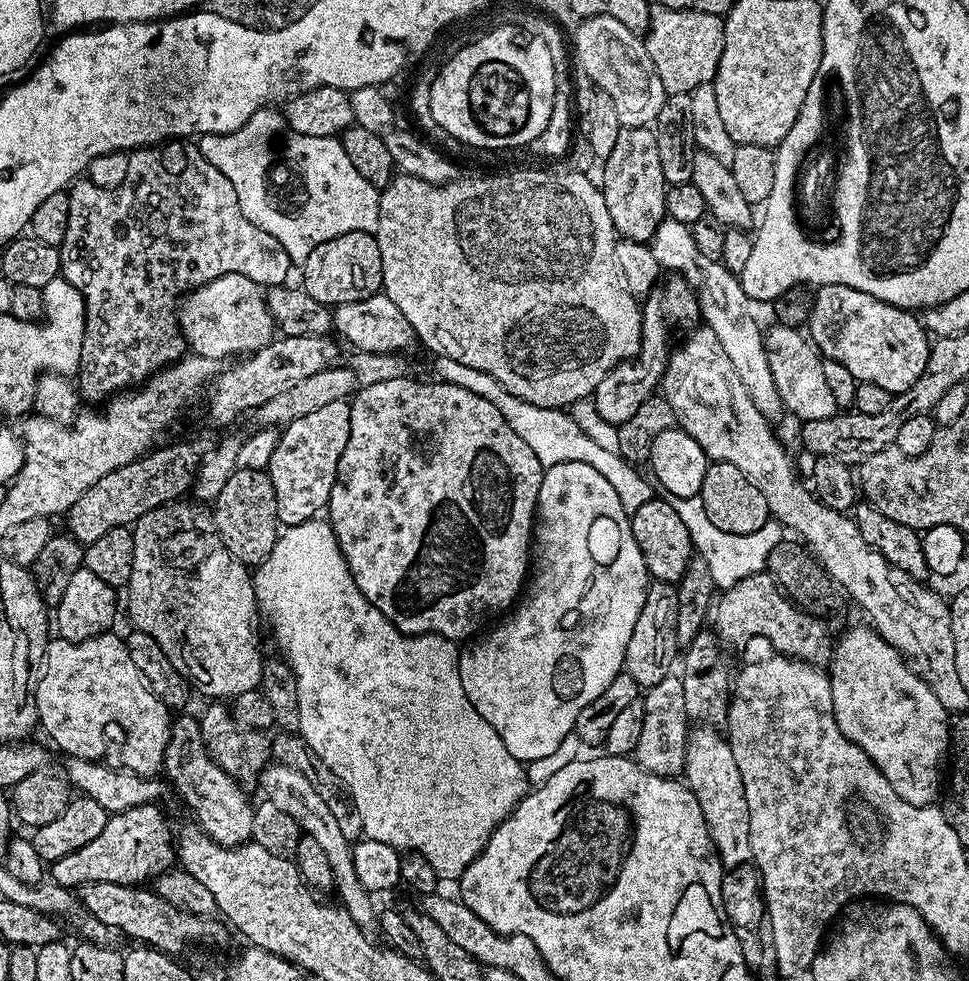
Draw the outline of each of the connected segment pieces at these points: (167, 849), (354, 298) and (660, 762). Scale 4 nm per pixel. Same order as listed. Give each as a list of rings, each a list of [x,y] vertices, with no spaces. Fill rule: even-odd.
[[[143,804],[109,815],[102,834],[86,842],[82,850],[66,854],[66,858],[51,861],[50,880],[63,888],[79,889],[86,882],[118,882],[144,886],[153,878],[173,867],[178,852],[174,847],[174,832],[168,829],[156,804]]]
[[[371,232],[338,234],[338,238],[330,238],[314,246],[314,250],[310,250],[310,258],[306,258],[302,266],[302,272],[304,292],[310,294],[314,302],[329,306],[362,302],[362,298],[377,295],[384,286],[382,250]]]
[[[673,674],[662,678],[654,686],[650,686],[642,696],[644,717],[642,718],[642,734],[638,737],[638,746],[634,759],[642,770],[650,774],[676,778],[683,773],[686,762],[686,746],[690,721],[686,714],[683,682],[679,675]]]

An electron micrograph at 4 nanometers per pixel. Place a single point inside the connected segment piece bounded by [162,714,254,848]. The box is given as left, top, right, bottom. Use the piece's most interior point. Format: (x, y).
(218, 803)

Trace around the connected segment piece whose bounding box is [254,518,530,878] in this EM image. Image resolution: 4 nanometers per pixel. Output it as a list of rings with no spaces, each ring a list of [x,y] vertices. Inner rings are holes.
[[[317,518],[315,520],[307,520],[301,524],[293,524],[285,527],[283,531],[277,535],[276,545],[274,550],[270,550],[270,554],[261,564],[255,569],[254,583],[256,585],[256,602],[257,605],[268,620],[272,623],[272,636],[276,639],[276,644],[281,648],[283,659],[287,661],[289,667],[292,668],[293,674],[297,678],[298,686],[298,703],[299,703],[299,717],[301,718],[301,726],[299,735],[304,737],[304,741],[310,746],[312,753],[317,756],[322,762],[326,762],[326,766],[330,766],[330,770],[338,777],[344,789],[348,791],[348,796],[352,800],[353,806],[358,810],[358,815],[362,817],[362,826],[364,827],[364,836],[374,842],[386,842],[390,846],[410,852],[417,852],[422,854],[422,858],[426,858],[426,862],[430,862],[430,866],[434,866],[434,870],[440,878],[459,878],[466,870],[466,866],[470,866],[470,862],[474,862],[474,858],[479,856],[480,851],[488,845],[488,837],[492,835],[492,831],[505,820],[506,817],[516,809],[517,802],[524,797],[529,791],[530,785],[528,783],[527,774],[525,772],[525,765],[514,758],[514,754],[510,754],[510,750],[506,750],[506,742],[502,742],[502,738],[498,738],[498,734],[494,730],[494,726],[490,726],[490,722],[486,722],[482,718],[482,714],[478,714],[478,710],[474,710],[474,706],[470,702],[470,698],[466,698],[466,690],[462,690],[462,678],[458,670],[458,662],[460,661],[461,649],[458,647],[457,641],[448,640],[444,636],[409,636],[400,632],[395,626],[381,614],[377,608],[368,601],[362,594],[362,590],[358,588],[352,572],[348,568],[346,558],[340,552],[340,547],[336,541],[336,535],[332,529],[331,524],[327,519]]]

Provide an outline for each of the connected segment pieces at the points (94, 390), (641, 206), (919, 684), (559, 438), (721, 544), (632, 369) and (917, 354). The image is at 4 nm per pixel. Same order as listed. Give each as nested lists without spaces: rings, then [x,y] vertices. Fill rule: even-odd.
[[[177,138],[159,146],[137,148],[128,156],[126,178],[115,189],[94,186],[94,182],[80,178],[67,189],[67,193],[70,216],[66,218],[66,238],[62,238],[59,247],[60,276],[66,282],[70,282],[70,286],[74,286],[74,290],[78,290],[78,294],[84,299],[84,337],[82,338],[82,362],[78,373],[78,389],[85,401],[104,402],[131,389],[133,385],[143,385],[149,376],[159,372],[161,368],[167,368],[169,364],[176,363],[181,356],[185,355],[186,345],[184,335],[180,333],[177,308],[181,299],[195,288],[214,282],[214,278],[222,278],[222,274],[246,274],[246,278],[250,278],[265,289],[278,288],[289,283],[288,275],[294,271],[290,254],[286,254],[282,242],[278,242],[274,234],[266,234],[262,226],[254,226],[254,222],[246,218],[238,202],[238,190],[234,190],[234,182],[230,182],[230,178],[226,178],[226,174],[222,174],[218,166],[214,166],[204,157],[195,143]]]
[[[622,126],[618,132],[617,144],[600,168],[600,189],[617,235],[636,244],[651,243],[653,234],[667,215],[665,194],[668,189],[662,162],[659,161],[655,131],[651,127]]]
[[[865,626],[865,628],[849,627],[839,637],[832,653],[830,679],[832,682],[832,697],[834,698],[834,710],[832,713],[838,722],[838,730],[842,730],[845,738],[850,742],[854,742],[854,746],[861,748],[874,762],[874,766],[878,766],[878,770],[882,770],[886,782],[890,782],[890,786],[894,786],[894,794],[898,794],[898,798],[902,798],[919,808],[931,805],[935,801],[932,799],[936,795],[936,799],[941,795],[942,776],[940,780],[939,764],[944,760],[944,751],[947,753],[950,748],[950,716],[949,713],[944,711],[942,702],[938,702],[938,698],[934,698],[934,690],[930,690],[930,686],[926,682],[922,682],[922,678],[912,671],[911,667],[906,663],[905,657],[896,652],[875,630],[868,626]]]
[[[448,356],[439,357],[435,363],[436,372],[440,375],[437,377],[443,383],[457,384],[494,402],[498,406],[498,410],[504,413],[510,430],[514,430],[514,434],[518,434],[518,438],[522,438],[522,442],[526,442],[526,446],[530,446],[530,450],[534,450],[534,454],[543,468],[558,466],[562,462],[586,462],[586,466],[594,466],[594,470],[598,470],[598,474],[602,474],[602,478],[606,478],[606,482],[610,482],[610,486],[614,486],[614,490],[622,502],[622,510],[626,510],[629,514],[638,511],[644,503],[653,500],[653,481],[647,475],[645,475],[646,477],[640,476],[639,467],[629,464],[627,460],[620,459],[617,454],[602,450],[602,447],[598,446],[589,435],[582,432],[581,427],[565,409],[543,408],[534,406],[530,402],[522,402],[522,398],[514,398],[514,394],[506,392],[497,380],[490,378],[490,374],[486,374],[482,370],[474,370],[474,366],[462,366],[462,362],[454,362]]]
[[[692,495],[690,498],[671,497],[669,503],[677,511],[678,518],[681,518],[686,528],[690,530],[692,545],[697,555],[709,566],[711,577],[720,590],[734,586],[747,576],[763,571],[767,567],[770,551],[774,550],[778,542],[784,538],[783,525],[771,518],[763,524],[762,530],[756,530],[753,534],[730,534],[729,531],[719,529],[707,517],[700,495]]]
[[[668,278],[672,280],[665,279],[663,282],[657,283],[656,287],[652,289],[651,292],[648,293],[646,299],[643,301],[642,304],[642,311],[640,314],[640,321],[642,322],[642,339],[640,339],[640,352],[636,355],[633,359],[625,360],[623,364],[619,364],[614,370],[610,370],[606,374],[606,378],[602,378],[602,382],[598,382],[598,386],[596,387],[594,393],[594,399],[596,402],[598,413],[606,420],[606,422],[610,422],[617,426],[624,424],[626,422],[626,418],[631,418],[633,414],[636,413],[638,410],[638,406],[642,406],[642,402],[646,402],[648,399],[653,396],[653,394],[661,387],[663,378],[664,378],[664,371],[666,370],[666,366],[668,365],[668,357],[670,355],[670,343],[668,344],[668,339],[671,338],[675,332],[683,333],[685,330],[691,330],[697,325],[701,323],[700,319],[700,307],[698,306],[698,302],[696,301],[696,294],[693,292],[692,287],[689,284],[679,278]]]
[[[822,284],[815,289],[812,297],[806,332],[824,360],[842,362],[842,366],[846,366],[859,383],[874,382],[874,386],[882,386],[882,390],[895,394],[910,390],[910,386],[914,386],[926,370],[930,336],[925,332],[923,323],[912,316],[915,315],[909,309],[882,302],[862,290],[854,290],[854,286]]]

